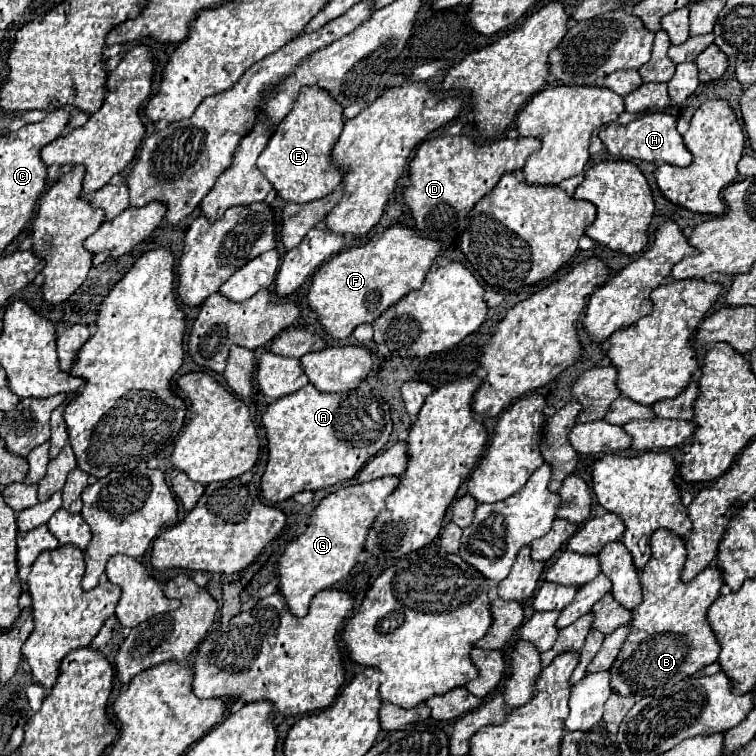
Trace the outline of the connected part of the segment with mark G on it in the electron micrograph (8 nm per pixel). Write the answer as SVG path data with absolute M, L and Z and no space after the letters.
M382 477L368 483L356 483L336 489L316 505L316 521L312 519L308 529L300 537L290 541L276 569L278 593L284 597L292 615L306 615L312 597L318 591L330 589L334 583L338 583L350 573L350 569L356 565L358 553L362 551L372 521L378 517L384 507L384 499L394 491L396 485L396 477Z

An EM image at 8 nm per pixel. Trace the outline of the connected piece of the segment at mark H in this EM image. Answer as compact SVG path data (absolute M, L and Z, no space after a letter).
M646 113L628 125L606 125L600 129L598 137L602 139L606 151L618 159L640 159L656 165L670 163L676 167L688 167L692 163L692 155L684 147L682 135L676 131L676 117L668 113Z

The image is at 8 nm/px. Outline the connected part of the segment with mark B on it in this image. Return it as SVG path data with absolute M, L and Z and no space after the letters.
M666 529L652 533L650 549L652 557L640 571L642 603L632 609L630 635L626 637L614 667L610 667L610 687L622 697L654 695L654 691L672 687L718 659L718 641L710 631L706 611L724 585L722 571L718 567L706 567L690 583L682 583L680 573L686 559L686 547L678 535Z

